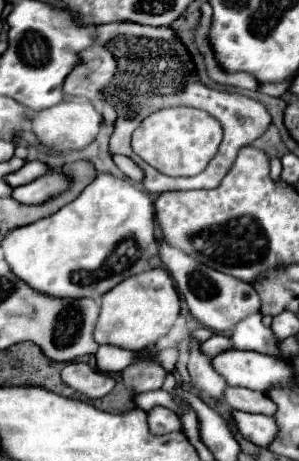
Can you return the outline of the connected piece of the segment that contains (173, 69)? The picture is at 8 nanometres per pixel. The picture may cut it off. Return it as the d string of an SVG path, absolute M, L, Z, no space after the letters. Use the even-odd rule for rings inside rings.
M106 23L96 27L94 43L78 53L78 63L64 79L64 93L82 97L82 99L100 99L112 103L118 117L114 123L114 133L110 137L110 153L112 155L126 155L144 171L142 185L152 193L164 191L188 191L188 189L214 189L222 177L228 173L234 157L238 155L240 147L252 145L258 137L266 133L272 123L270 113L266 107L240 93L218 91L206 87L196 73L194 59L186 45L176 37L172 27L152 27L152 25L138 25L138 23ZM166 107L194 107L202 109L214 119L220 121L223 139L217 154L208 167L194 177L168 177L158 173L152 165L146 165L130 147L130 137L134 129L146 119L150 113L156 113Z

